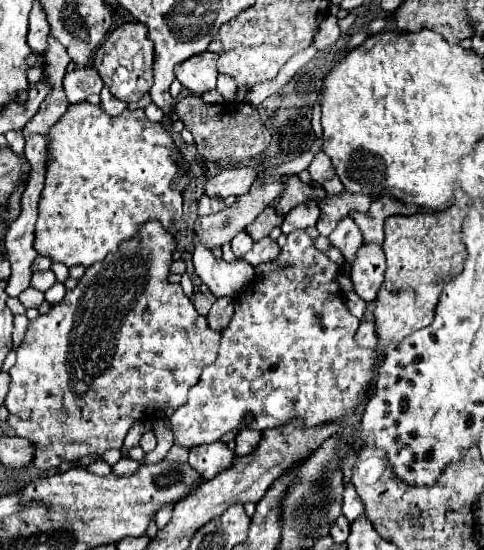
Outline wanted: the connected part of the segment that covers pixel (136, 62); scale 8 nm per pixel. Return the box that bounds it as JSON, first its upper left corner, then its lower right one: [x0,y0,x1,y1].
[94,22,154,102]

